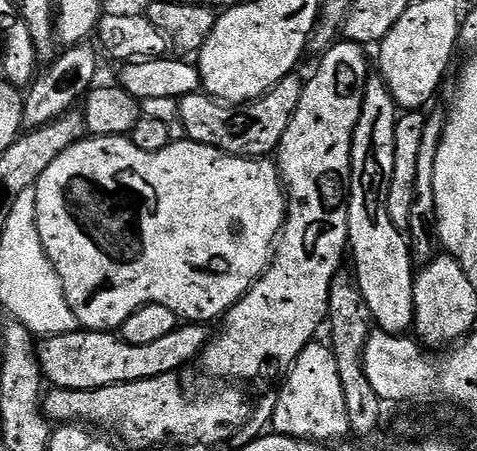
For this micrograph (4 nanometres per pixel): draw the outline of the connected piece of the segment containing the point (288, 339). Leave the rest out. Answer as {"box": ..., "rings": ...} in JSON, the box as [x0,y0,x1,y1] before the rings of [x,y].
{"box":[200,39,372,383],"rings":[[[345,39],[339,40],[321,54],[322,62],[318,65],[318,70],[314,73],[314,78],[307,80],[302,87],[302,98],[300,107],[296,107],[296,115],[292,115],[292,123],[288,123],[288,131],[284,131],[284,139],[279,143],[276,150],[276,164],[282,178],[284,192],[286,194],[286,224],[282,227],[282,232],[276,242],[276,248],[272,254],[272,260],[266,266],[262,276],[254,282],[254,286],[241,297],[233,307],[226,312],[226,316],[221,318],[220,326],[222,330],[215,332],[210,338],[210,342],[202,349],[200,366],[210,379],[221,379],[226,383],[246,383],[242,381],[254,381],[277,357],[287,357],[293,359],[304,351],[306,345],[315,340],[318,328],[323,328],[330,312],[330,288],[334,282],[334,277],[343,266],[342,256],[345,258],[350,244],[350,232],[348,231],[348,211],[350,210],[350,156],[352,155],[352,139],[356,131],[356,123],[360,119],[360,111],[364,107],[364,91],[366,90],[366,78],[371,76],[372,65],[366,62],[367,50],[354,41]]]}

